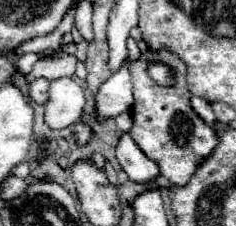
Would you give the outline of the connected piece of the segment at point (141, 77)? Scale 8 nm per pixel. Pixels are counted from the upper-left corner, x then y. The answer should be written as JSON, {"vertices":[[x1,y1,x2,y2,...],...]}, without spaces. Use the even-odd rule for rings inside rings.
{"vertices":[[169,48,147,50,147,52,141,52,141,56,135,62,129,64,129,72,133,76,133,98,135,98,133,108,131,108,133,128,129,134,137,142,137,146,143,150,143,154,159,166,159,172,171,184,183,186,189,182,199,162,205,156,209,156,211,150,217,146,215,130,209,124,205,124,189,104,191,92,185,82,185,72,187,72,185,62,177,54,173,54],[149,60,161,60,169,64,177,74,175,86,169,86,169,88,157,86,145,72,145,66]]}

